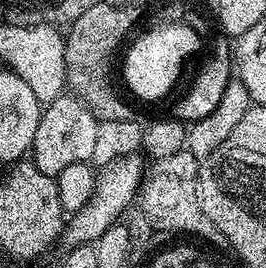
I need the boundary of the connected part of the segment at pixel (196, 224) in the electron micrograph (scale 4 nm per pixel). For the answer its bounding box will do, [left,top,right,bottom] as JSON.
[139,148,216,239]

